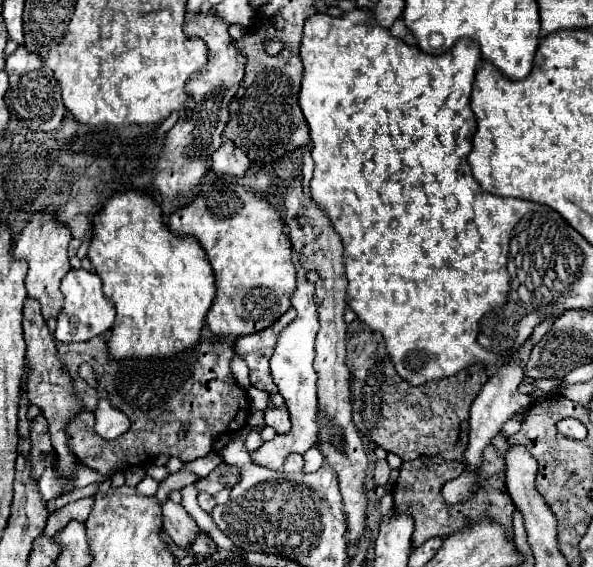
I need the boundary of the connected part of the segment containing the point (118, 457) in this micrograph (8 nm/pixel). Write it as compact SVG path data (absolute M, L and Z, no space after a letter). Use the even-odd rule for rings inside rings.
M101 335L81 345L59 343L57 347L61 361L65 363L69 375L75 381L77 399L89 411L97 407L99 399L107 399L113 407L121 409L131 421L131 429L111 441L105 441L95 433L93 415L79 415L71 421L71 425L67 427L69 445L77 455L77 459L91 471L107 475L111 467L123 463L137 467L147 461L153 461L153 457L159 453L179 457L183 463L187 463L197 457L209 455L211 443L221 431L239 431L245 427L245 421L249 417L249 399L233 379L229 369L225 369L225 361L217 361L217 359L225 359L225 351L233 351L229 341L201 339L195 345L195 349L191 347L179 355L171 355L163 359L131 357L131 359L117 361L117 359L109 359L107 337L109 335ZM81 363L89 363L95 369L97 387L87 385L79 377ZM183 425L189 425L187 435L183 439L177 439L175 445L171 445L173 439L171 431L179 431L179 427Z

